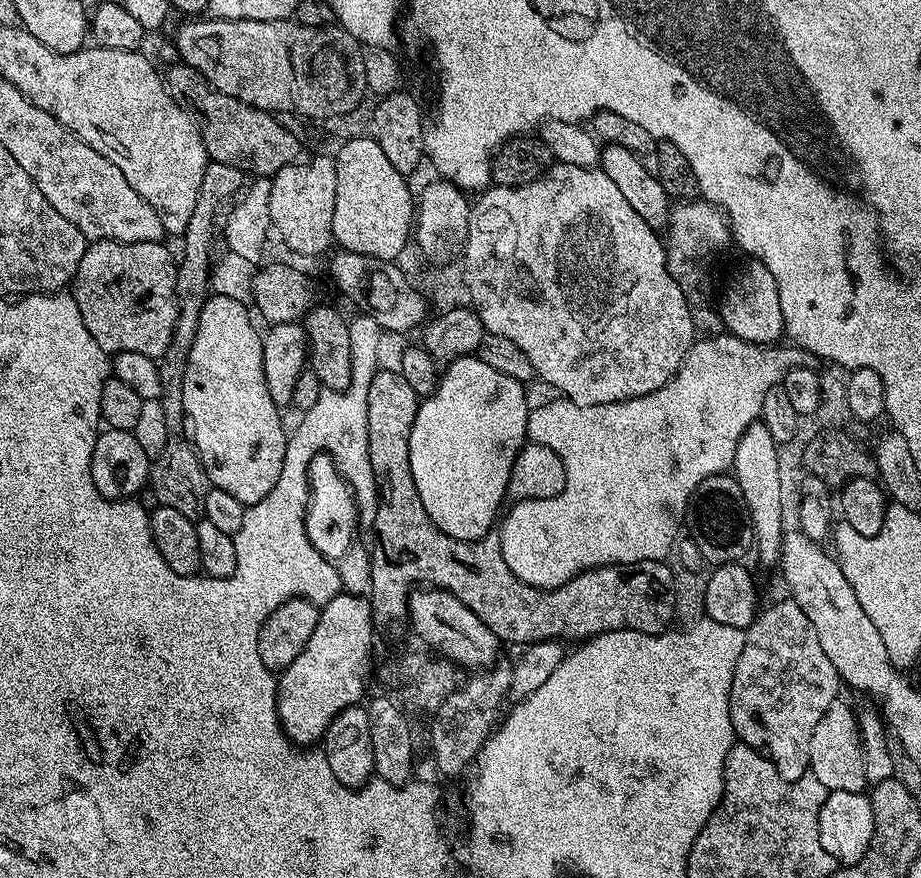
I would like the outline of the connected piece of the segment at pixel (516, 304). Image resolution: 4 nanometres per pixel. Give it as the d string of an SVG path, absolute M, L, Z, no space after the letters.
M556 162L529 184L519 184L516 188L492 186L481 196L484 197L477 204L475 201L471 205L468 232L462 240L462 262L467 267L468 284L471 285L472 295L476 299L472 308L484 324L485 333L510 338L529 358L533 373L537 377L541 376L550 387L557 388L560 391L557 393L563 399L578 406L598 406L613 404L619 400L633 400L666 386L666 382L670 382L670 378L684 365L686 354L697 339L698 331L692 321L693 309L682 294L678 282L674 282L674 278L668 273L668 262L664 259L665 245L658 232L626 202L613 179L608 178L599 167L579 168Z

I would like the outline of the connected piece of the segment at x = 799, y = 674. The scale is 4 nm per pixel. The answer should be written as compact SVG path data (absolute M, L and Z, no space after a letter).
M791 598L783 599L777 604L770 605L765 612L763 609L744 633L742 654L738 657L738 666L734 666L734 682L730 686L730 722L735 739L739 743L750 745L755 752L763 752L775 764L785 780L801 780L809 771L810 738L814 738L814 729L818 727L822 714L826 714L826 710L830 710L830 706L837 703L839 696L836 695L839 694L840 688L842 689L842 681L840 675L834 670L834 662L830 662L830 658L826 658L825 652L822 651L822 642L818 642L818 634L814 631L810 618L802 614L802 606L798 606Z

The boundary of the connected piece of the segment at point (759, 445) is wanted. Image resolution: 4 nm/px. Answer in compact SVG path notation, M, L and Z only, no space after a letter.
M754 422L750 426L746 426L746 434L742 434L742 438L738 438L738 450L734 454L730 469L731 475L736 477L738 486L742 486L742 498L746 498L746 506L752 519L754 552L760 555L762 563L772 565L775 565L780 559L780 547L786 531L784 500L780 497L780 452L782 452L781 445L776 444L766 426L761 422Z

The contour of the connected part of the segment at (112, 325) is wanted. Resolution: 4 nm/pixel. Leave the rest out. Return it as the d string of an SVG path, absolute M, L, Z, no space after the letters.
M93 240L74 277L80 320L86 322L96 345L105 354L133 352L153 358L164 355L178 318L177 261L164 242Z

